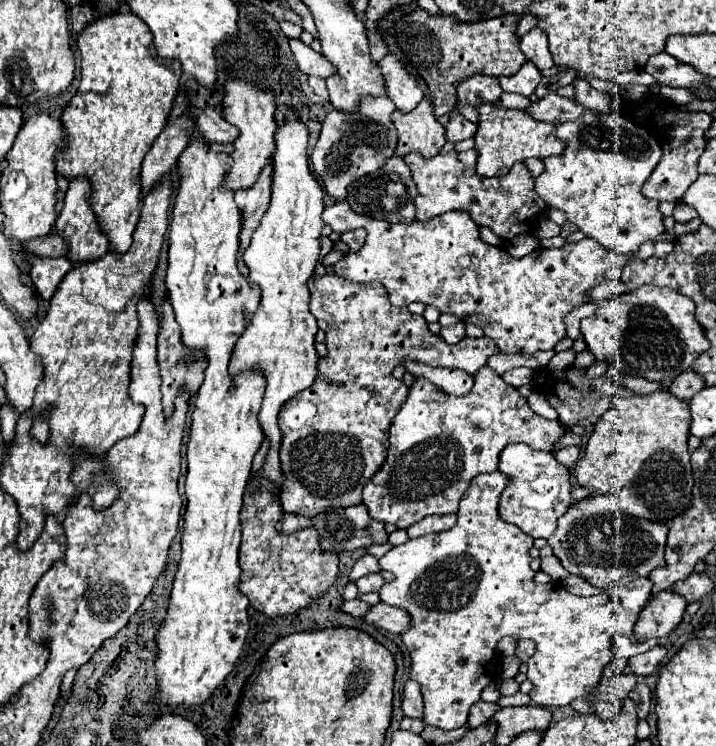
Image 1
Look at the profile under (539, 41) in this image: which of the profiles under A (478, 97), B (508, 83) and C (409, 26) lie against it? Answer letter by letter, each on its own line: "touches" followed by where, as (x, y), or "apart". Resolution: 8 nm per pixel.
A: apart
B: touches (534, 64)
C: touches (521, 51)

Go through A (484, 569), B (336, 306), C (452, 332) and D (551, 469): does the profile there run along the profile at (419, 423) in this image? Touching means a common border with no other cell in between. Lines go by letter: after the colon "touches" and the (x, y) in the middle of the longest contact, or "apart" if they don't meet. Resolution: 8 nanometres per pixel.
A: touches (470, 484)
B: touches (388, 445)
C: apart
D: touches (526, 445)

